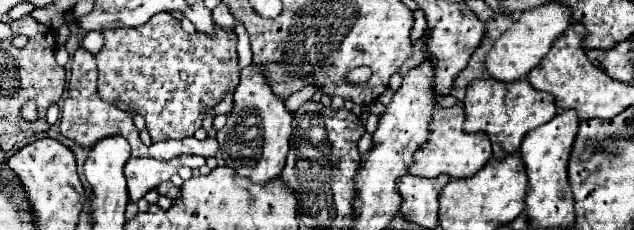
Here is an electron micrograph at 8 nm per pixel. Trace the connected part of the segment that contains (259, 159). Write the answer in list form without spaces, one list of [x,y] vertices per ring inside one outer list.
[[[250,63],[240,75],[240,85],[234,93],[234,107],[228,115],[228,123],[216,135],[220,149],[224,151],[222,157],[226,165],[234,167],[238,175],[248,177],[254,183],[266,183],[278,177],[290,149],[292,119],[294,113],[286,109],[284,99],[274,95],[270,89],[270,83],[266,79],[266,67]]]

